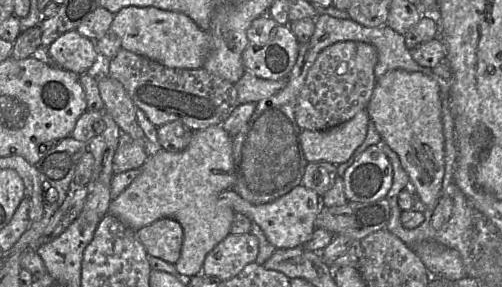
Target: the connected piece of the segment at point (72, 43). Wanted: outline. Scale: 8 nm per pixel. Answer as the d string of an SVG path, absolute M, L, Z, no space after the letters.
M76 30L62 34L51 43L48 49L48 57L55 66L70 71L80 76L86 73L97 58L98 52L95 41L81 36Z

